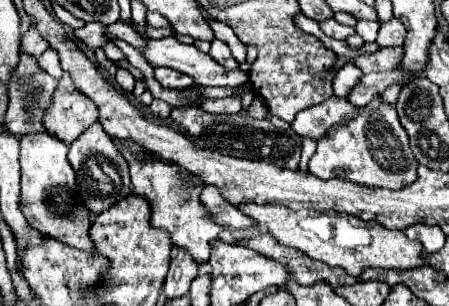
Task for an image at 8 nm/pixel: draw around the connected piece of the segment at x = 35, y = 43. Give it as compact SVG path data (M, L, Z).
M30 28L30 32L26 32L22 36L20 54L28 54L28 56L38 58L46 48L48 48L48 44L44 44L44 40L40 40L40 36L36 36L36 28Z

